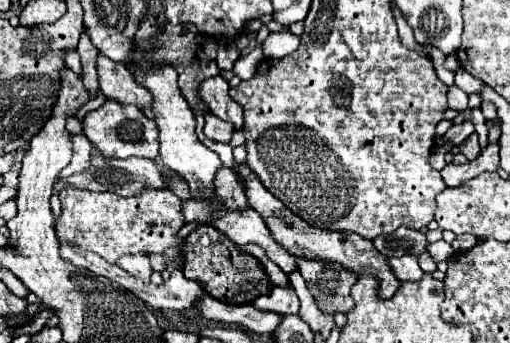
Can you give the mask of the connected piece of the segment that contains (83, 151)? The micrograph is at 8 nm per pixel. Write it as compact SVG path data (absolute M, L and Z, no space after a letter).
M84 134L72 136L72 144L74 144L74 152L72 152L72 160L70 164L58 174L58 180L68 178L70 174L78 174L90 168L90 160L94 156L94 146L90 144L90 140Z

